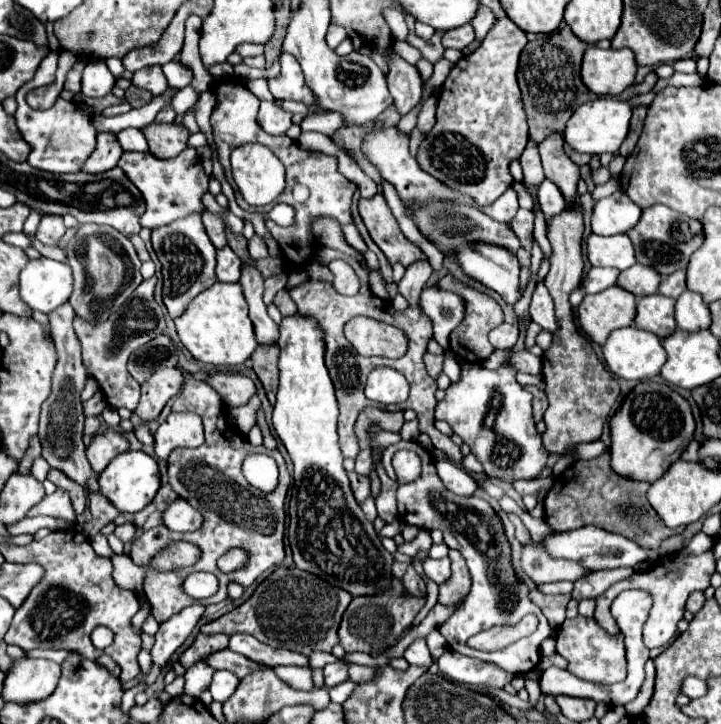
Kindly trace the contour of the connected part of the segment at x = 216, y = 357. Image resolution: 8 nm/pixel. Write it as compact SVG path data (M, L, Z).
M216 282L206 292L198 294L190 308L176 320L178 336L190 354L204 364L242 364L258 348L254 326L248 318L248 304L240 284Z

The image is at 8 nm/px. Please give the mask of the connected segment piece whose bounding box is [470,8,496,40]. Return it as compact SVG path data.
M480 8L478 16L474 18L474 22L470 22L476 30L476 40L484 40L484 36L488 34L488 30L496 24L496 16L492 14L492 10L486 10L486 8Z

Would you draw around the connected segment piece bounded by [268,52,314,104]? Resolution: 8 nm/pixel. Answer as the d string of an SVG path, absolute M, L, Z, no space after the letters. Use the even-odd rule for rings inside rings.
M288 52L280 54L280 74L276 78L270 78L268 86L274 98L290 98L302 104L314 102L314 98L310 96L310 88L306 88L302 80L302 70L298 60Z

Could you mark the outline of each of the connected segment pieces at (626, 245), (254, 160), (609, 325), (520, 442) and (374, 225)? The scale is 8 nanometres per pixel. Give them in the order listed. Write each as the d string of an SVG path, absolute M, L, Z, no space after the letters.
M592 234L588 238L588 258L592 266L612 266L620 270L626 270L636 264L634 244L626 234L608 238Z
M244 144L232 152L232 174L252 206L266 206L284 190L284 166L262 144Z
M620 286L584 296L578 308L578 318L584 334L598 344L604 344L612 330L632 326L634 316L636 296Z
M510 358L496 370L466 364L462 380L450 384L446 398L436 406L436 420L446 420L454 434L458 434L482 462L490 478L504 482L532 480L546 466L548 452L532 420L532 394L516 382L516 368Z
M376 194L370 200L360 200L358 204L360 208L360 216L372 236L372 240L382 248L382 252L386 254L390 264L404 264L410 266L418 260L426 260L426 254L414 246L400 230L396 218L392 216L384 194Z

